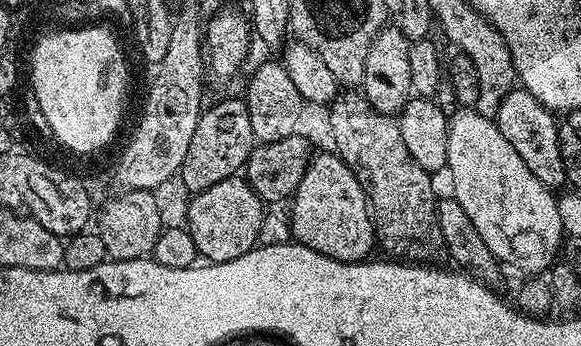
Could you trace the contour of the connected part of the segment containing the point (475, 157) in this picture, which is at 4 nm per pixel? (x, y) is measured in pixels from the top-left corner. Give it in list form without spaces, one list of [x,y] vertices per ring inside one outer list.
[[[460,108],[456,112],[447,119],[449,130],[446,172],[452,178],[451,195],[464,208],[475,225],[476,232],[483,237],[484,244],[488,245],[499,263],[510,264],[532,276],[545,273],[555,263],[555,256],[565,233],[555,193],[533,176],[524,160],[517,155],[516,148],[504,139],[504,134],[491,117],[482,115],[474,108]]]

